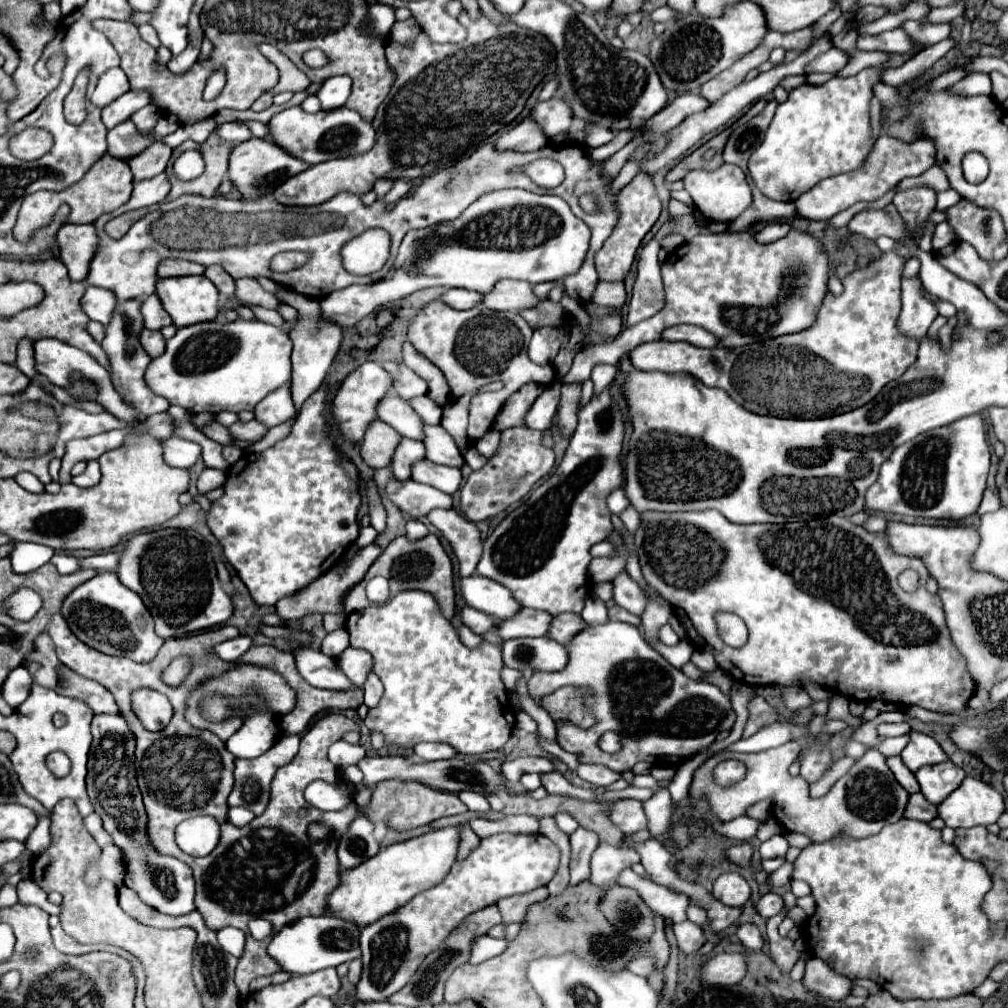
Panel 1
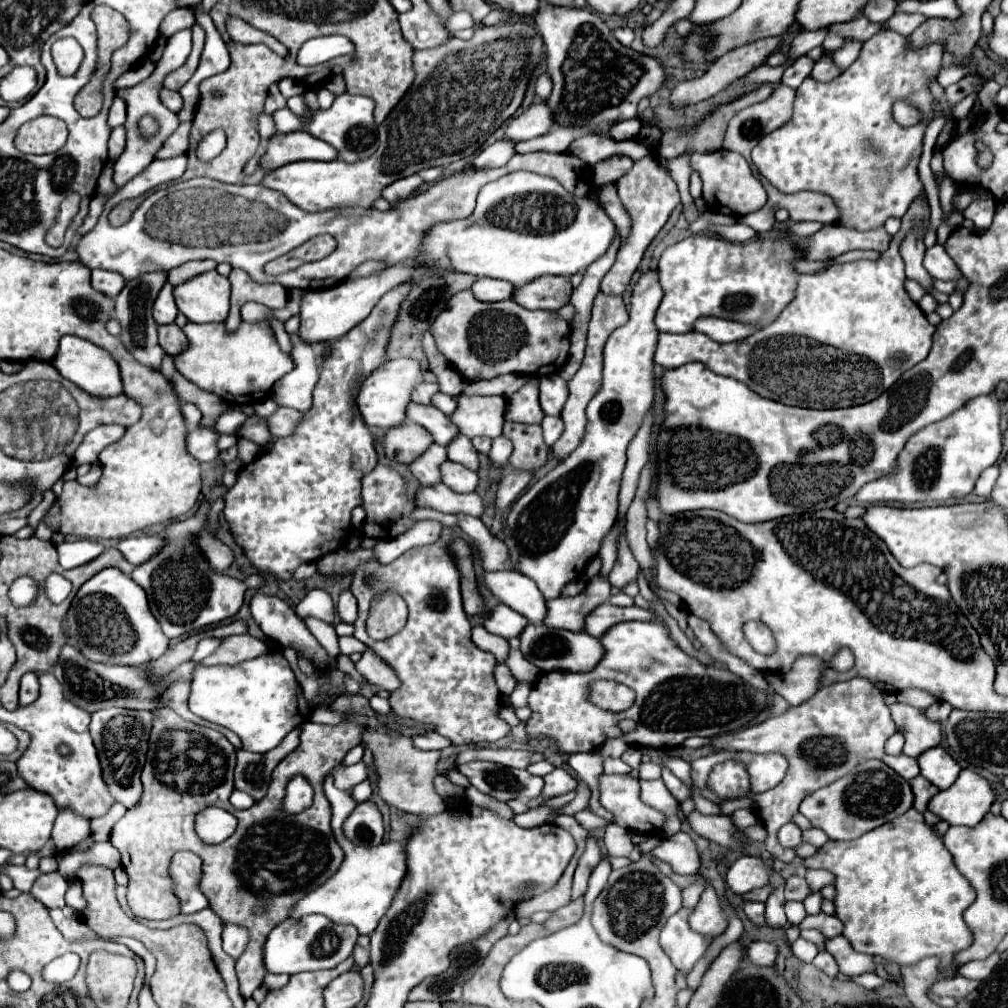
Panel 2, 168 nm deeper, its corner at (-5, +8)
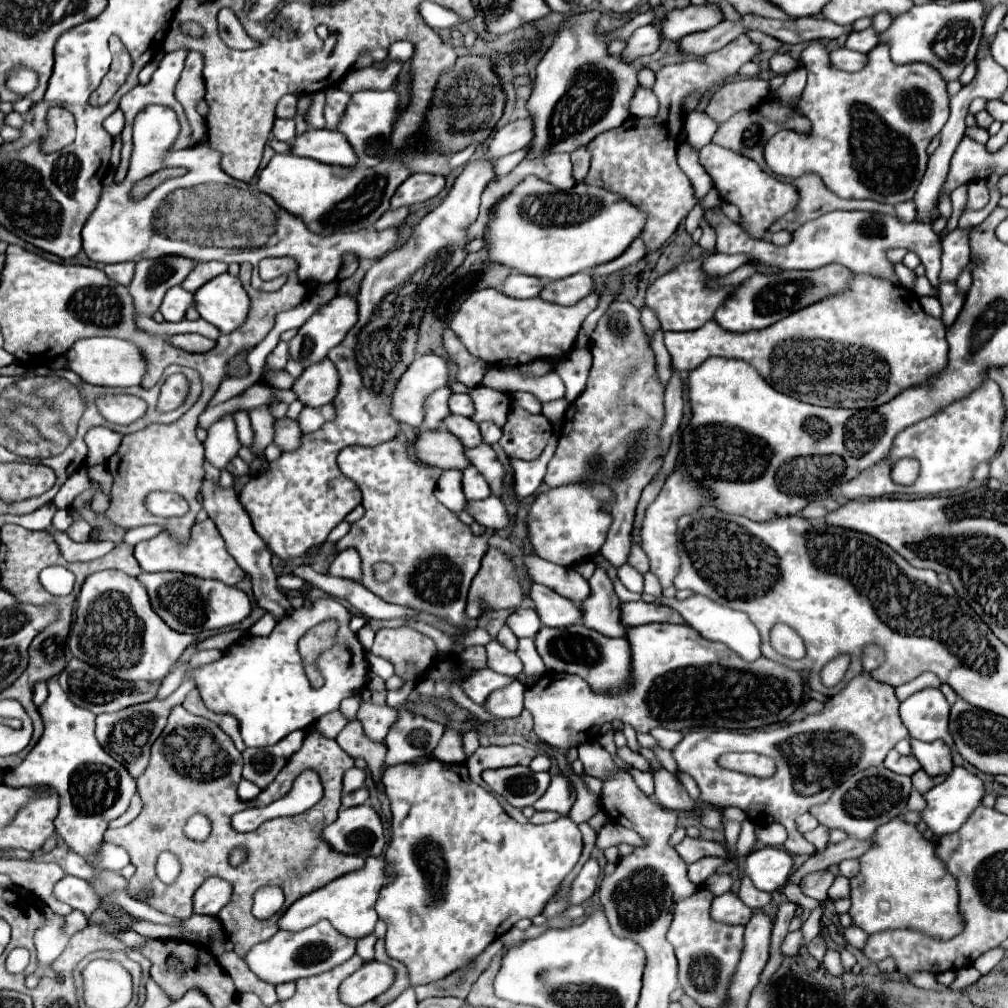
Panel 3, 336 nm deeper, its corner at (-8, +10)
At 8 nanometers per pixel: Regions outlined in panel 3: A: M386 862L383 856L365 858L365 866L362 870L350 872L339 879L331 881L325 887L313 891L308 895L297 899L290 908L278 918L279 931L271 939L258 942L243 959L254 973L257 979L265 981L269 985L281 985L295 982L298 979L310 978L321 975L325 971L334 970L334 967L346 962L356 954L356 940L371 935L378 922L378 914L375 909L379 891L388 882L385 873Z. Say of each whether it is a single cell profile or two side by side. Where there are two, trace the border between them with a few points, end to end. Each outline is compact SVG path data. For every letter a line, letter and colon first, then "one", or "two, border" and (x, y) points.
A: two, border (279, 930), (302, 930), (311, 924), (326, 919), (338, 931), (355, 940)

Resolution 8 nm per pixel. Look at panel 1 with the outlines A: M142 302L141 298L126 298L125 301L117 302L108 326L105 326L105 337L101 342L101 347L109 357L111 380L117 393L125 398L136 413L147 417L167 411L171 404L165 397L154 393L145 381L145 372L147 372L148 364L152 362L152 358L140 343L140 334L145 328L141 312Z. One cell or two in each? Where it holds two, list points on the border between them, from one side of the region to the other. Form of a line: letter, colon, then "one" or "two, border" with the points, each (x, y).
A: one

